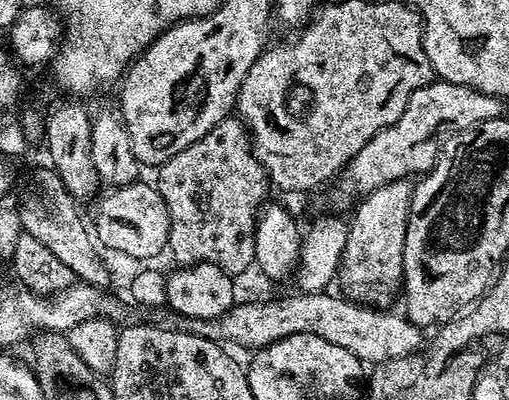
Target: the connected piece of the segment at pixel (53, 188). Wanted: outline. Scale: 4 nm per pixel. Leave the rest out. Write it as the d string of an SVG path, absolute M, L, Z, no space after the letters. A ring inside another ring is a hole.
M45 165L29 177L22 189L20 203L16 205L21 230L49 248L52 255L71 269L79 282L109 288L110 270L104 267L101 252L91 232L86 231L76 205L77 200L69 195L68 188L55 169Z

